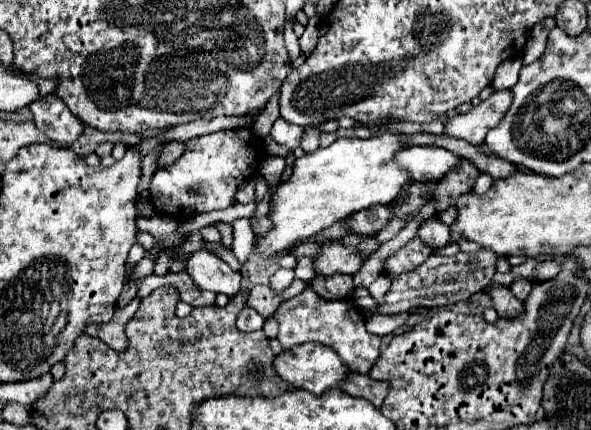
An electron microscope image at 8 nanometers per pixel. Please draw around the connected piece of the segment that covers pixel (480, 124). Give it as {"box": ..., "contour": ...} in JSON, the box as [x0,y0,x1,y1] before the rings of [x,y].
{"box":[443,91,513,151],"contour":[[[509,91],[491,93],[489,99],[475,103],[471,111],[447,119],[443,135],[465,139],[471,145],[475,145],[479,151],[483,151],[487,131],[493,129],[501,121],[501,117],[507,113],[511,105],[511,97],[513,95]]]}

